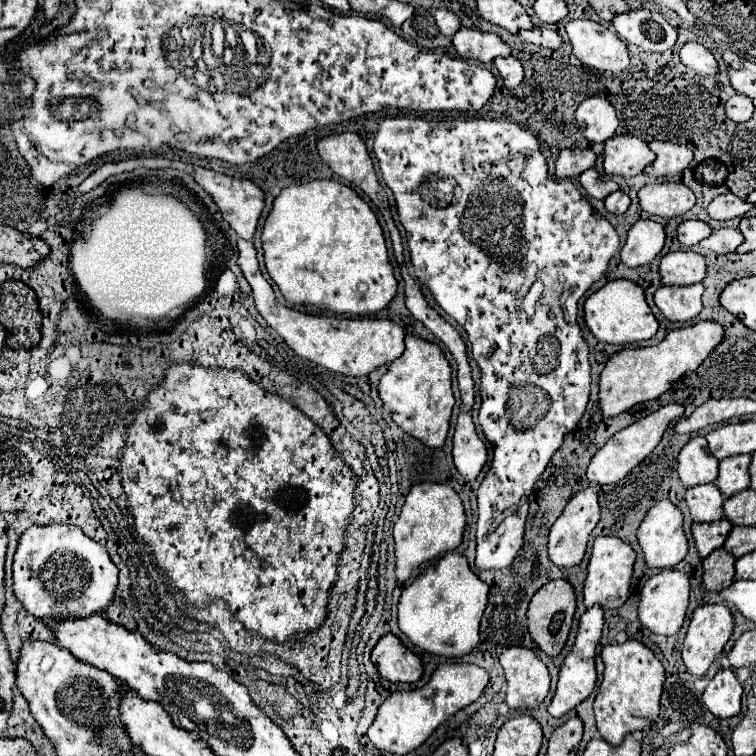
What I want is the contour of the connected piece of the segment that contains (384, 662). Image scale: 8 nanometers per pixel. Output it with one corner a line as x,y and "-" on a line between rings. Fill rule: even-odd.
386,633
372,651
378,673
392,683
416,683
422,677
422,661
392,633

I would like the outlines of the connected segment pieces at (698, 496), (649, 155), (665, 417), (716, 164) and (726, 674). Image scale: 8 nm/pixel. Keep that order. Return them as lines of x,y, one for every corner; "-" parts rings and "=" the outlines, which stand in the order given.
714,483
688,489
686,503
694,521
720,521
724,517
724,495
=
616,135
606,141
604,171
608,175
636,177
652,161
654,153
642,139
636,139
632,135
=
674,403
674,405
664,405
660,407
658,411
650,413
648,417
642,417
638,419
636,423
628,425
626,429
618,431
602,449
598,449
598,453
592,457
590,465
588,465
588,481
590,483
598,483
598,485
612,485
612,483
618,483
622,481
640,461
644,461
652,451
654,447
660,443
666,427
670,425
672,419
680,419
684,415
684,407
=
716,159
702,161
696,167
696,173
698,173
700,183
706,183
706,185
722,185
726,179
726,167
=
718,669
704,689
702,699
716,717
738,715
742,703
742,685
738,683
732,669

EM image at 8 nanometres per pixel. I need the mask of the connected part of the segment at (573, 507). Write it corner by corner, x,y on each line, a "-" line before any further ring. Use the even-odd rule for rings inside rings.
588,487
584,491
578,491
566,505
564,513
556,519
556,523
550,529
548,535
548,557
550,561
560,567
560,569
568,569
574,565
580,565
584,553
586,553
586,545
588,545
588,537
592,533
592,529
596,527
600,519
600,507
598,507
598,493
596,487

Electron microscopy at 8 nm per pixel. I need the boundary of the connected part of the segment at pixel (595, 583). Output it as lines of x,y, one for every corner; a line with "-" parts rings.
596,537
592,545
588,577
584,583
584,605
590,609
592,605
602,605
604,609
618,609
630,597
630,581
634,573
636,551
630,543
618,537

